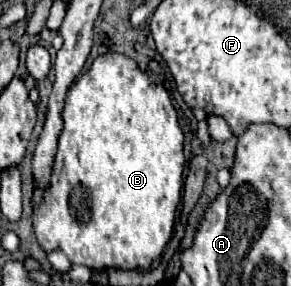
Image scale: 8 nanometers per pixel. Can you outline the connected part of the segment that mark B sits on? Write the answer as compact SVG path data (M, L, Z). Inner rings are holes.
M107 52L107 54L97 56L91 64L91 68L73 82L73 86L67 92L61 116L63 116L63 130L59 134L59 144L57 144L57 152L55 152L55 160L53 160L53 168L51 168L49 186L33 192L33 232L37 236L39 246L45 252L61 250L67 254L67 258L73 264L83 264L91 270L111 270L111 268L147 270L153 264L153 260L161 256L165 244L169 242L169 238L173 234L175 208L181 200L181 188L183 188L183 166L185 166L183 132L179 128L177 114L175 114L175 108L171 104L167 90L161 84L153 84L151 78L139 70L139 66L133 58L119 54L119 52Z

